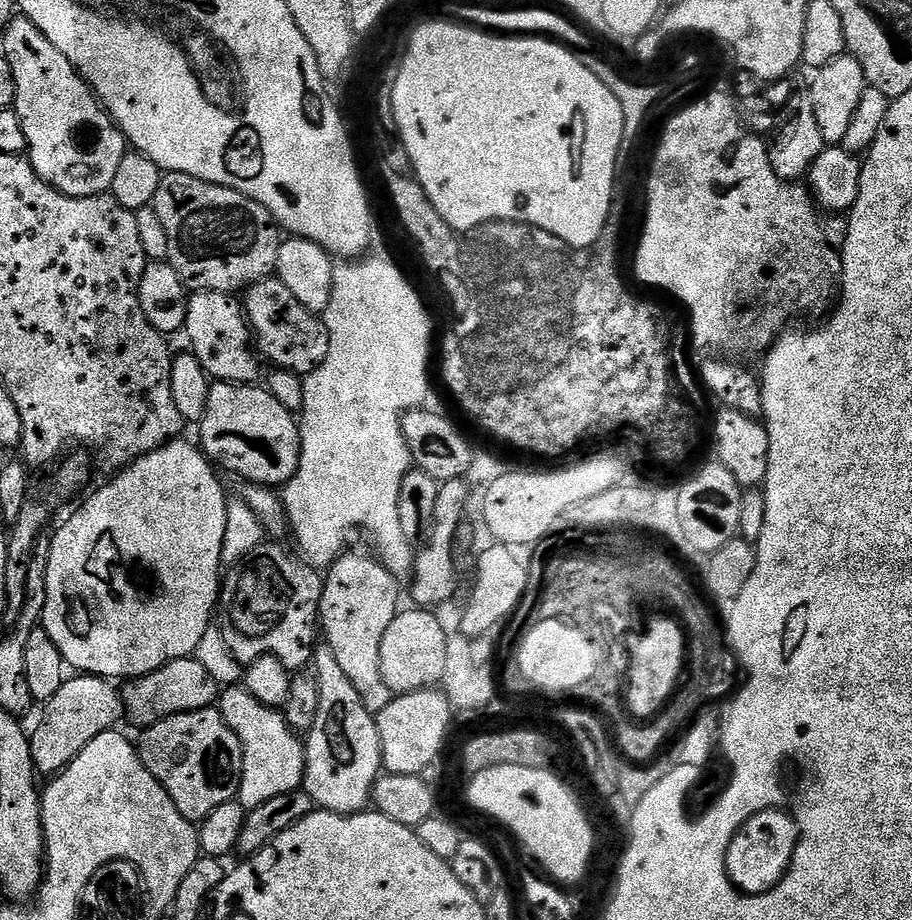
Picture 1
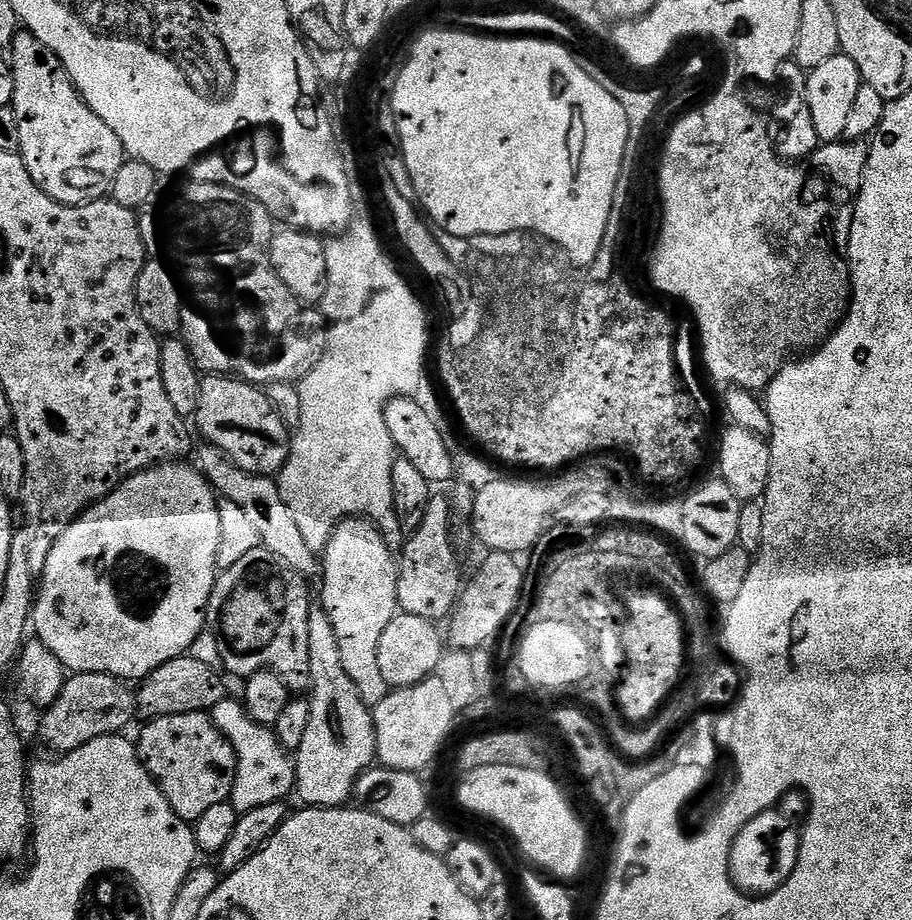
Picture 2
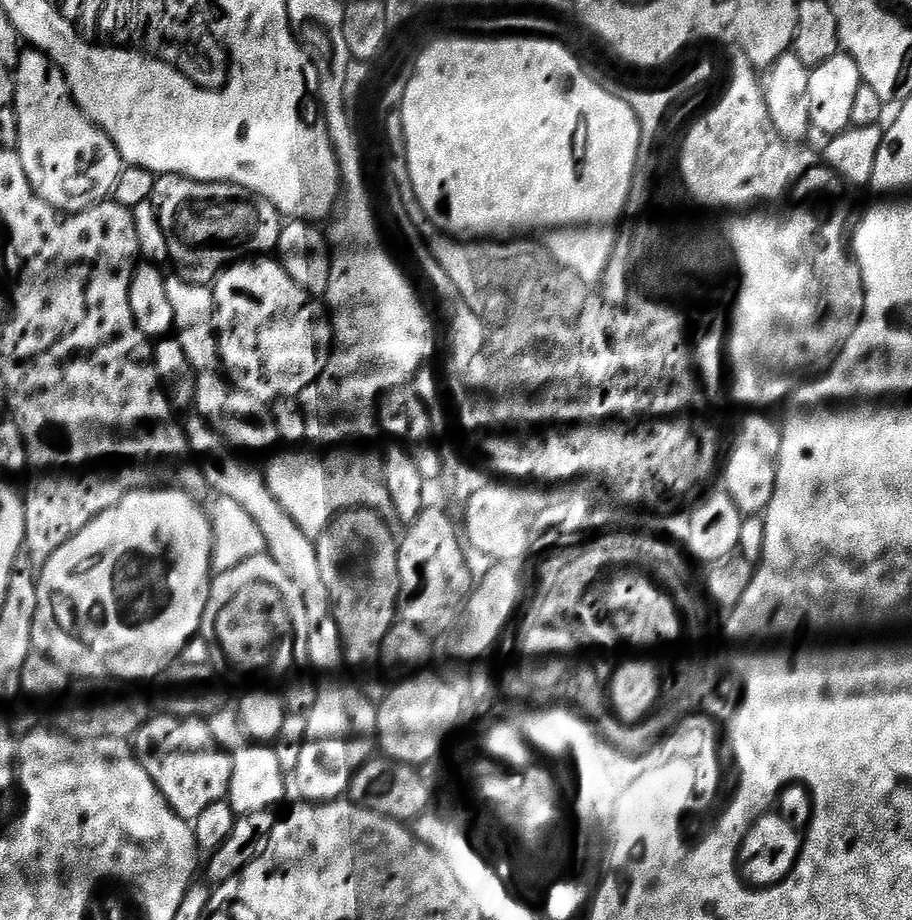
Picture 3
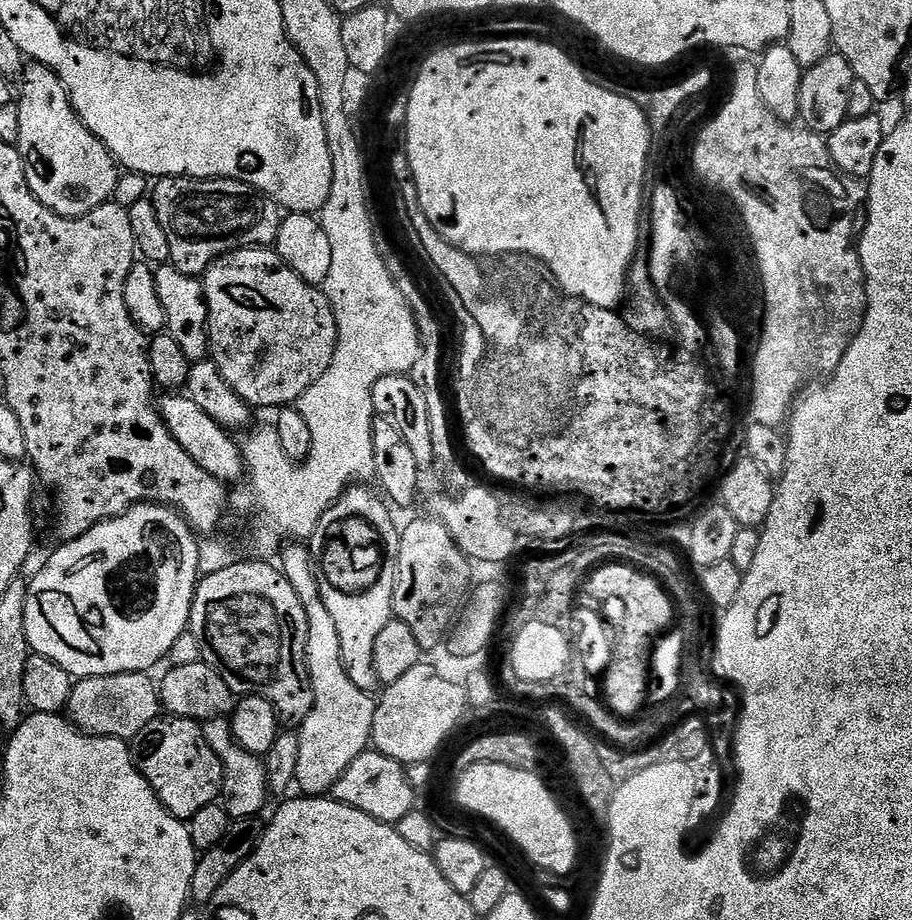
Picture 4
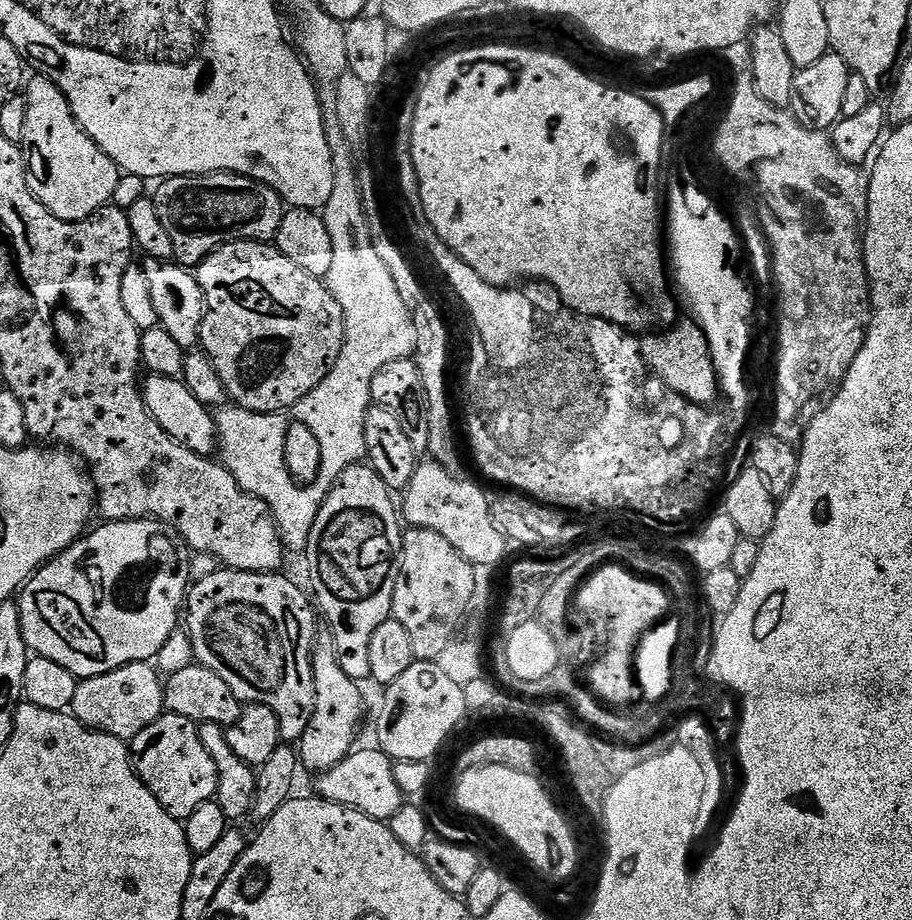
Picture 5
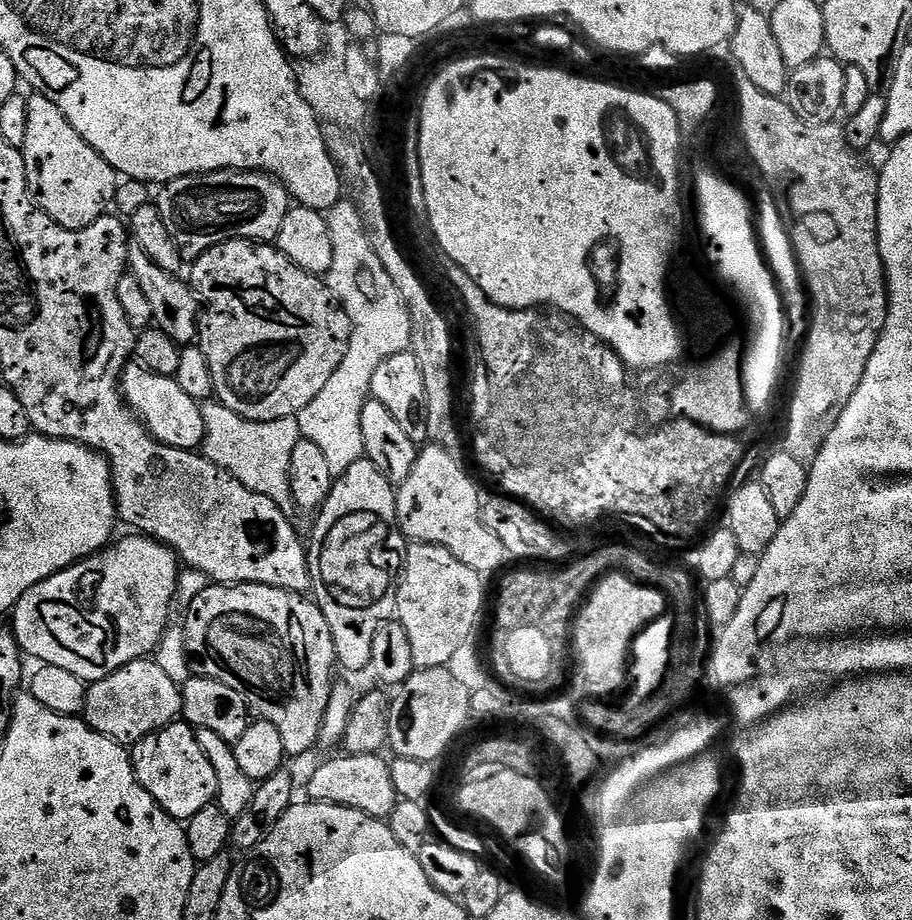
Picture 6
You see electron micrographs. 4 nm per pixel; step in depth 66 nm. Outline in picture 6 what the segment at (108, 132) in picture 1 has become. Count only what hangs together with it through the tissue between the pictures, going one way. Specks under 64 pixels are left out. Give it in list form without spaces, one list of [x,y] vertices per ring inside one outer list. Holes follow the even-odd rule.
[[[51,95],[28,96],[28,121],[26,122],[26,142],[23,146],[24,165],[26,166],[26,178],[28,189],[36,197],[36,204],[50,217],[56,220],[63,228],[83,228],[86,224],[93,224],[105,211],[104,203],[111,201],[116,195],[118,187],[118,173],[111,168],[70,126],[66,114],[56,104]]]

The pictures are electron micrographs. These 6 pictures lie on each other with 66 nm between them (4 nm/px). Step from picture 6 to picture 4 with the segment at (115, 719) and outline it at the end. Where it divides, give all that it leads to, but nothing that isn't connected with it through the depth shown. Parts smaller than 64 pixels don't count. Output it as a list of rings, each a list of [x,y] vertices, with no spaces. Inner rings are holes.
[[[123,672],[77,679],[73,683],[66,709],[71,723],[90,736],[113,736],[131,742],[162,712],[157,681],[150,677],[148,672]]]

